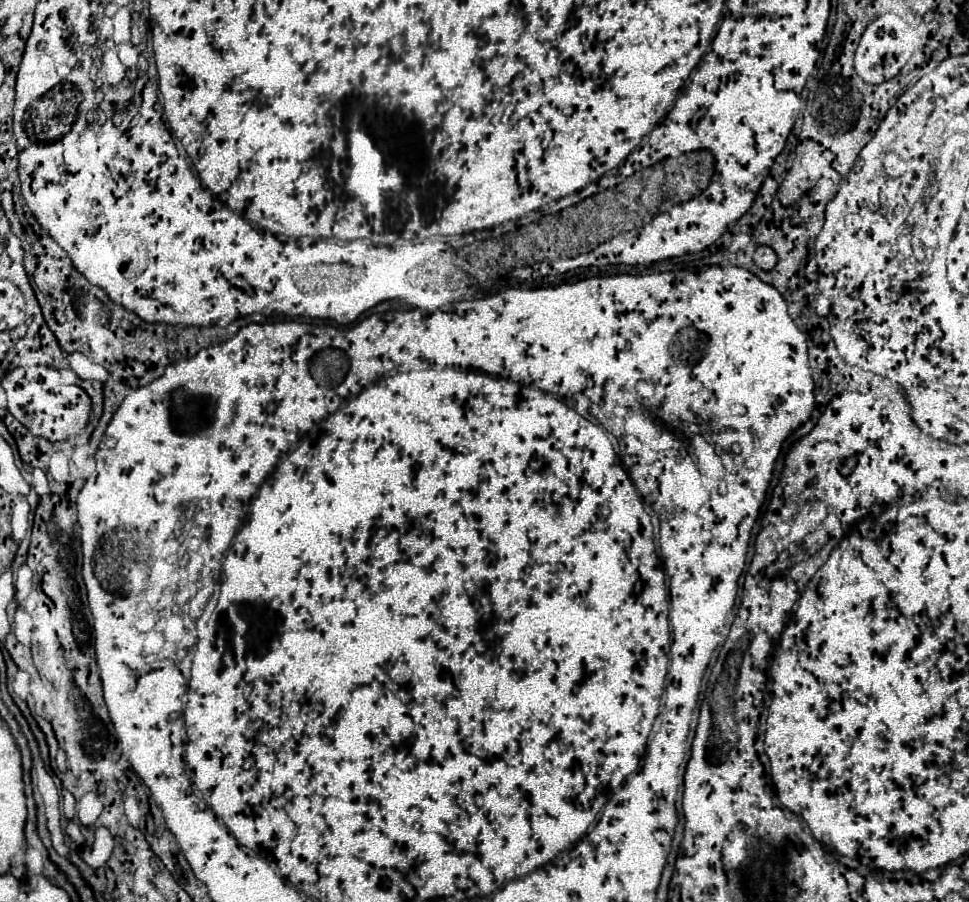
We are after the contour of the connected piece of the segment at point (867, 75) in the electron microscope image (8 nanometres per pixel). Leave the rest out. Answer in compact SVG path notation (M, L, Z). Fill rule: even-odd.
M885 13L879 15L875 21L871 21L867 25L867 29L863 31L857 49L855 49L855 71L857 75L867 81L867 83L883 83L887 79L893 79L901 67L911 59L913 51L915 51L915 33L913 29L895 13Z

